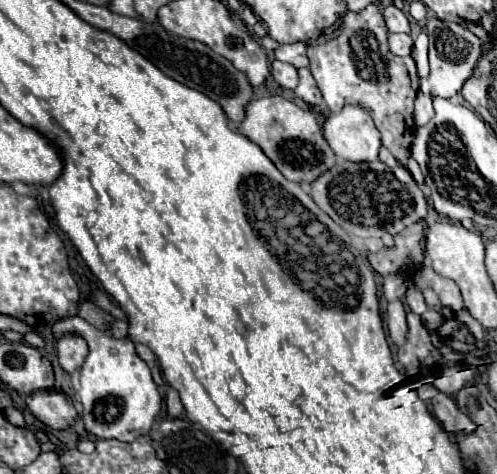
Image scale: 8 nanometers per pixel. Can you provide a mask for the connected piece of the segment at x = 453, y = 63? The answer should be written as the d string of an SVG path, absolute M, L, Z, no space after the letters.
M437 16L427 18L427 32L429 32L429 66L431 74L429 78L421 80L421 92L431 96L443 96L451 98L459 94L463 82L471 76L479 56L481 56L481 40L463 28L457 22L443 22Z

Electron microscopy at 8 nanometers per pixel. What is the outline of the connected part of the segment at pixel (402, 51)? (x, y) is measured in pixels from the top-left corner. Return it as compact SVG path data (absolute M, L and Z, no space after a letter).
M389 34L389 48L397 56L409 56L413 48L413 40L409 34Z

